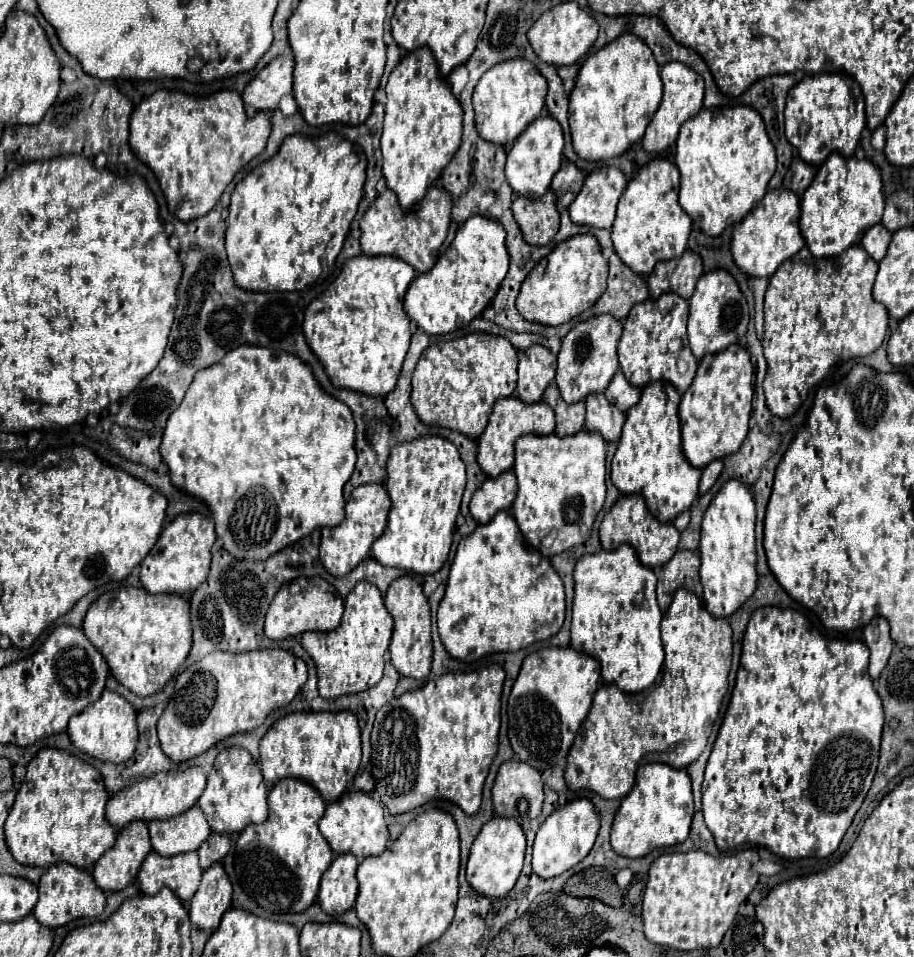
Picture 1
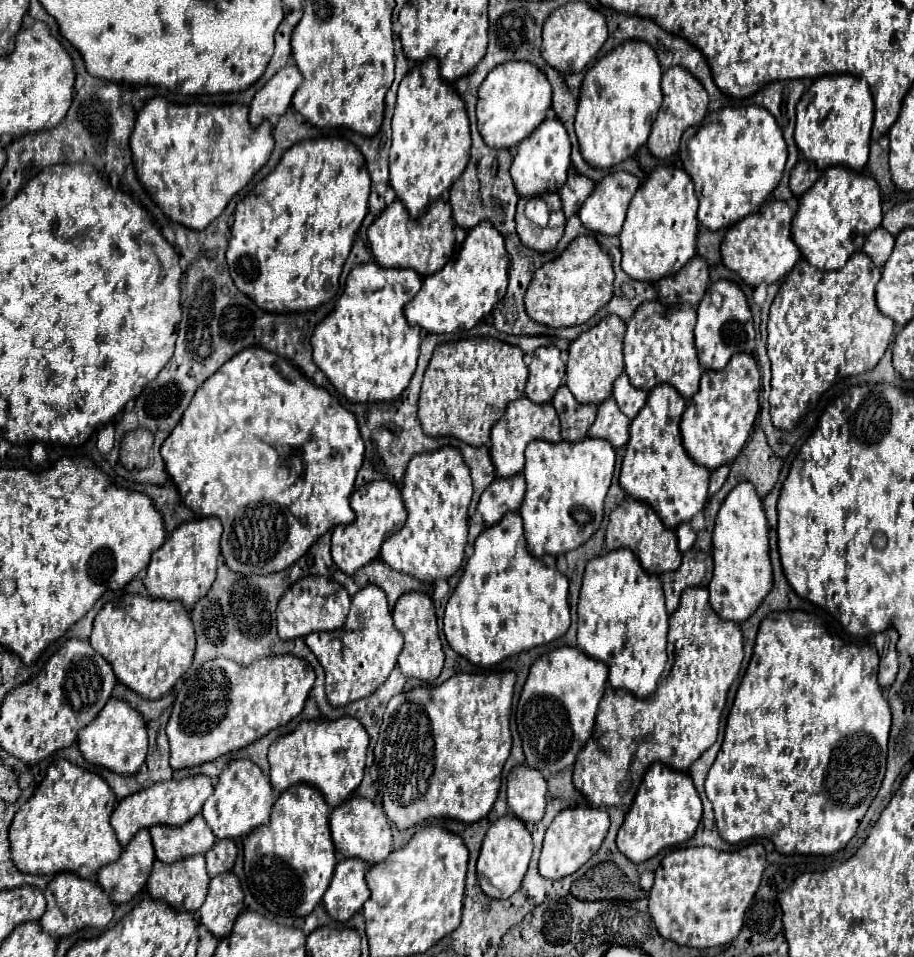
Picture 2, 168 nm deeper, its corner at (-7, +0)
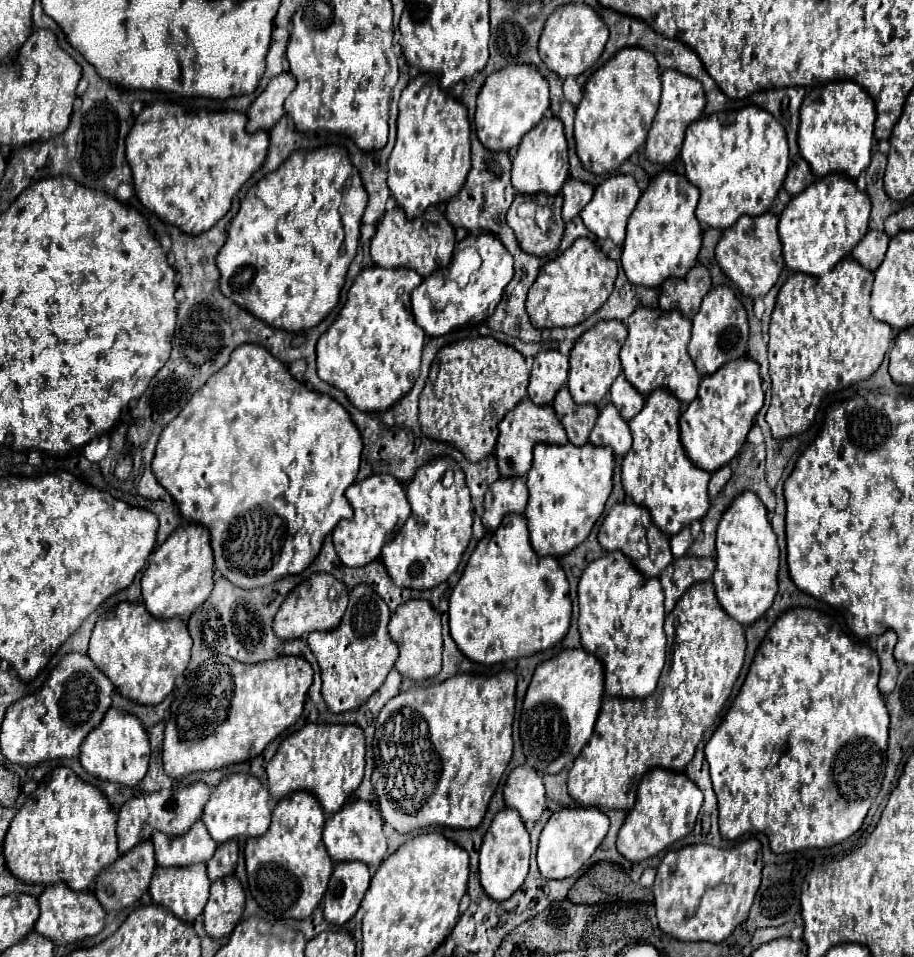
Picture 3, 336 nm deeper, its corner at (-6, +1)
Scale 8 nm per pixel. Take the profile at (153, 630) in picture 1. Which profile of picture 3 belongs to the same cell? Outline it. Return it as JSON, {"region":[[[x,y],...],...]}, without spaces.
{"region":[[[120,602],[116,608],[100,614],[92,630],[88,656],[126,698],[132,698],[134,702],[142,702],[148,706],[156,706],[172,692],[176,678],[186,670],[190,660],[190,648],[192,648],[192,638],[188,634],[186,624],[180,618],[162,620],[152,616],[142,602]]]}

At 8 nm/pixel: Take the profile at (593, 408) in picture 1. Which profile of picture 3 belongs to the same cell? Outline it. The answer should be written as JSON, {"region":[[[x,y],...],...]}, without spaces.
{"region":[[[606,404],[590,432],[590,444],[610,446],[616,456],[624,456],[632,446],[632,434],[628,422],[620,416],[616,406]]]}

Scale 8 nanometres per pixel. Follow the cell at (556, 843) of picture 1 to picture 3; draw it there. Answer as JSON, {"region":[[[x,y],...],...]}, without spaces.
{"region":[[[564,808],[550,816],[538,844],[538,868],[544,878],[572,876],[600,846],[608,832],[608,816],[600,808]]]}

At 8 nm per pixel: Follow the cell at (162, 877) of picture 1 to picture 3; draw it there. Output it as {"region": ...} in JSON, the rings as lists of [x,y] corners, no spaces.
{"region":[[[190,864],[190,866],[172,866],[172,868],[164,868],[158,866],[154,870],[152,882],[150,882],[150,896],[156,904],[164,906],[166,910],[170,910],[172,914],[176,914],[176,918],[184,920],[184,922],[194,922],[198,914],[202,914],[204,904],[208,900],[208,892],[210,890],[210,878],[206,874],[206,864]]]}

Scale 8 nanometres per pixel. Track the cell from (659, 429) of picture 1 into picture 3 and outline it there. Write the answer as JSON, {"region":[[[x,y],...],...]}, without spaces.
{"region":[[[654,390],[646,398],[644,408],[630,420],[634,444],[622,462],[622,486],[626,496],[636,504],[646,506],[652,514],[652,522],[656,522],[656,526],[660,526],[668,536],[674,536],[686,524],[704,518],[710,508],[710,472],[694,466],[682,448],[678,430],[680,408],[680,400],[670,390]]]}

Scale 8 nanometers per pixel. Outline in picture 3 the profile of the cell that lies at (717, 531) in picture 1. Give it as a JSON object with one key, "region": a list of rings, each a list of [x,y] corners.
{"region":[[[740,492],[720,518],[716,530],[716,572],[712,576],[716,598],[730,618],[748,626],[772,606],[778,592],[778,556],[780,550],[766,518],[766,506],[756,494]]]}

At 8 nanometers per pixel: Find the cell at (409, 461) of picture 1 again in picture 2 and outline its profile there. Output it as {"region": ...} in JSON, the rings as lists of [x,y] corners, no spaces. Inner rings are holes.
{"region":[[[443,447],[431,453],[415,455],[407,465],[401,495],[407,507],[407,521],[401,527],[401,531],[385,539],[385,543],[381,545],[381,559],[389,563],[389,567],[393,567],[395,571],[401,571],[425,583],[435,583],[437,579],[449,579],[453,573],[459,571],[465,559],[465,545],[469,531],[467,509],[471,501],[471,475],[469,469],[465,467],[461,453],[455,447]],[[447,473],[451,473],[453,479],[447,479]]]}

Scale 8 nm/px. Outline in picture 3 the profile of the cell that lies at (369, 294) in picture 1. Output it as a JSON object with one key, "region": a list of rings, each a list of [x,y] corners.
{"region":[[[364,268],[348,290],[338,318],[318,338],[318,376],[340,388],[364,412],[384,412],[406,396],[418,378],[426,334],[412,318],[410,294],[420,282],[422,276],[408,268]]]}

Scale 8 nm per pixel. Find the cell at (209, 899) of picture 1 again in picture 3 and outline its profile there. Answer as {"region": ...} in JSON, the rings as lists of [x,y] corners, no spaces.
{"region":[[[230,874],[210,886],[210,898],[204,908],[204,926],[208,936],[220,940],[230,936],[244,912],[244,890],[240,880]]]}

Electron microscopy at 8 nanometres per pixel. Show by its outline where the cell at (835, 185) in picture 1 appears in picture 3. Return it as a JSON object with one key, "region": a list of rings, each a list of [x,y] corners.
{"region":[[[838,172],[818,178],[804,194],[794,196],[780,214],[778,234],[786,266],[810,276],[828,274],[868,232],[870,210],[872,202],[868,194],[860,192],[852,178]]]}

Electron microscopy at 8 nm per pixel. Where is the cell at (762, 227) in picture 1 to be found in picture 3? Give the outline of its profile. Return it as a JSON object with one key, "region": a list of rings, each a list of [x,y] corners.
{"region":[[[764,212],[760,216],[744,216],[738,222],[724,230],[720,242],[716,244],[716,260],[724,274],[740,288],[744,296],[760,298],[764,296],[778,280],[778,274],[784,268],[782,246],[776,234],[778,216],[772,212]]]}

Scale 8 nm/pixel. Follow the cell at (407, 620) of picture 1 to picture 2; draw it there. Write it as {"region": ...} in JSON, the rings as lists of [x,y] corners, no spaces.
{"region":[[[411,591],[401,595],[393,609],[393,621],[395,627],[403,633],[405,637],[405,647],[399,655],[399,669],[405,677],[415,677],[421,681],[435,681],[443,669],[445,663],[445,653],[441,649],[441,639],[437,631],[437,617],[435,617],[435,607],[433,601],[419,591]]]}

